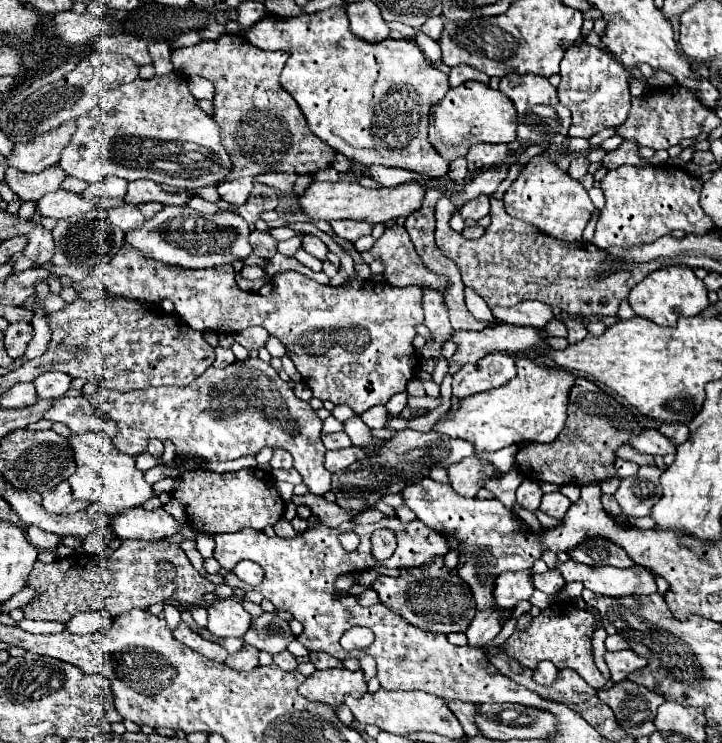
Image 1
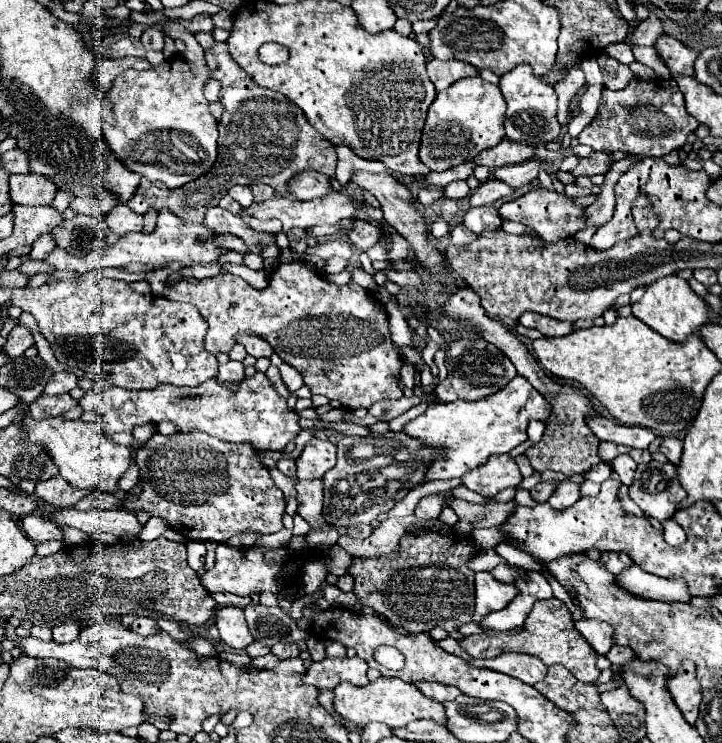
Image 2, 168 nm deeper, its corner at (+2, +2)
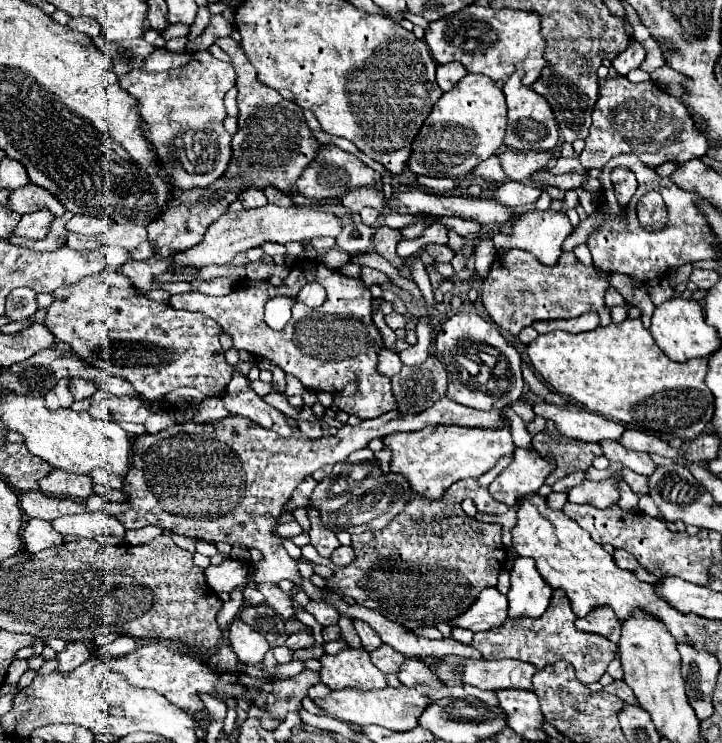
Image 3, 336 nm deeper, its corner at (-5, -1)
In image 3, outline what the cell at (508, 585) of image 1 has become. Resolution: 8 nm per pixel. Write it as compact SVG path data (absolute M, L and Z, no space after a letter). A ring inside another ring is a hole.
M485 588L483 594L479 594L479 598L475 600L475 606L471 606L467 614L455 618L455 622L449 622L449 626L481 632L501 626L505 618L507 618L507 598L497 588Z

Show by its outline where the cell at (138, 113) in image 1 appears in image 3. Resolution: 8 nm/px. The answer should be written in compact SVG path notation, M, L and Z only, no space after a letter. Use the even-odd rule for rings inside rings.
M209 52L175 70L159 74L131 70L119 78L121 86L139 100L143 132L155 146L161 168L175 188L207 188L225 174L231 160L231 134L223 126L227 118L223 96L235 86L235 80L233 66Z

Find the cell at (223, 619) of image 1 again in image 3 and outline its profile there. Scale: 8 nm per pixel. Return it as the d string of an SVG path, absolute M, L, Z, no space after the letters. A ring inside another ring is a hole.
M239 618L233 620L229 626L229 642L235 654L239 656L239 660L245 664L261 664L267 650L271 648L269 642L259 632L251 630Z

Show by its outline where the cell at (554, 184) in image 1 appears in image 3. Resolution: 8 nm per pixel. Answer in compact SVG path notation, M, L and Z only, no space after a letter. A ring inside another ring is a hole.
M531 210L527 214L521 214L521 216L513 218L511 230L513 230L511 236L505 236L505 234L495 234L493 236L495 250L497 252L499 250L511 250L511 248L527 250L529 254L533 254L535 258L539 258L539 262L543 262L545 266L555 266L557 252L561 250L563 240L573 232L567 214L563 214L563 212L551 212L551 210L543 210L543 212Z

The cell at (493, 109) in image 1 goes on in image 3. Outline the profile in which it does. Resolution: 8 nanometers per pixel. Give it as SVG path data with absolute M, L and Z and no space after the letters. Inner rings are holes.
M467 74L449 92L445 92L423 122L415 142L411 144L411 158L407 168L423 176L463 178L483 160L493 156L503 144L507 126L507 108L503 92L483 74Z

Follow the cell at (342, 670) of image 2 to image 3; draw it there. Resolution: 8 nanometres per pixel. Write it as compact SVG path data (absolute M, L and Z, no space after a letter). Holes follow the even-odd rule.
M345 648L339 654L323 654L321 658L321 682L331 690L341 690L345 686L373 690L385 688L385 674L373 666L371 656L363 648Z

